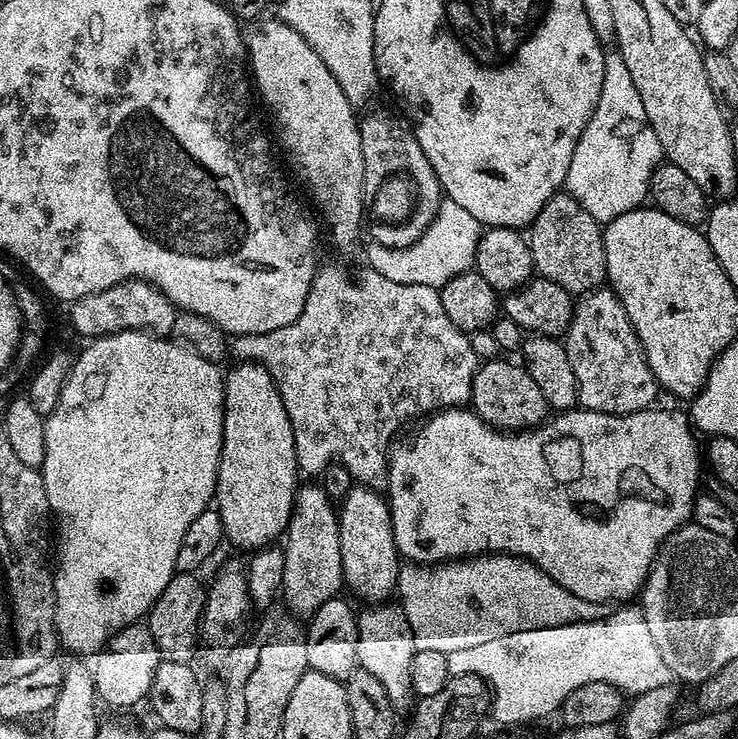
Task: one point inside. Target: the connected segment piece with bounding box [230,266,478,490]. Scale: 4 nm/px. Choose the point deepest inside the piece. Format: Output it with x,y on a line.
367,355

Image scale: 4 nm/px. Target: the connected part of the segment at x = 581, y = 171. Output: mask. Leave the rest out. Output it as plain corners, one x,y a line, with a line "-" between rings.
615,50
609,51
604,57
602,94
598,94
598,106
594,106
594,114
586,130
582,130
574,146
570,170
564,179
567,195
573,196
586,210
590,210
592,217
601,226
609,224
614,218
641,207
649,199
648,183
661,160
658,134
654,134
646,118
646,109
642,106
642,98
638,98
634,78
630,78
630,70
626,62
622,62
620,53

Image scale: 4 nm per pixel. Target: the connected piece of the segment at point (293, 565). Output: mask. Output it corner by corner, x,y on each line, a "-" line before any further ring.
304,482
297,487
296,501
290,514
290,522
282,537
282,547
286,558
286,570
282,573
282,604
297,618
311,618
322,606
322,602
337,599
339,588
344,584
342,570
342,542
338,542
340,518
337,505
328,497
326,490
319,483

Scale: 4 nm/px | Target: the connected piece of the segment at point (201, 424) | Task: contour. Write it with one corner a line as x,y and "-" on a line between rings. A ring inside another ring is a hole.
115,332
109,336
95,337
89,344
92,345
81,356
77,355
73,359
66,386
62,386
62,394
58,398
58,406
54,406
44,421
46,458
42,465
42,475
51,515
60,516
60,553
54,556
56,635
61,645
76,644
82,655
91,657
99,653
121,628
147,617
154,602
158,602
162,590
166,590
170,578
177,573
178,550
182,550
182,538
186,538
190,522
194,522
194,518
198,518
198,514
205,512
213,503
224,437
225,373
217,365
206,362
206,358
198,358
198,354
175,339
153,336
150,332

